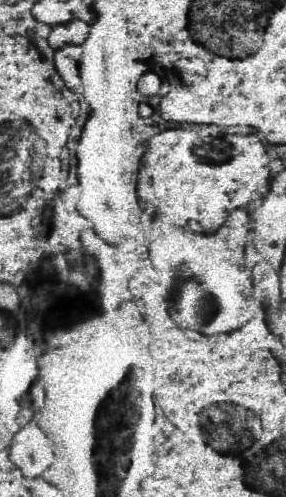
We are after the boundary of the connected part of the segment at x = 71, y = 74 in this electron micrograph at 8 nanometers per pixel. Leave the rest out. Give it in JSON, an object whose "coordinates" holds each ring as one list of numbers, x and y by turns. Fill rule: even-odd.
{"coordinates":[[68,45,56,51,56,71,60,73,62,81,66,83,66,87,76,93,76,95,84,95,86,87,80,79,80,55,82,55,82,47,80,45]]}

